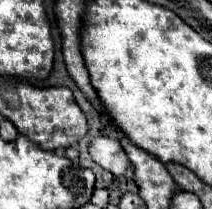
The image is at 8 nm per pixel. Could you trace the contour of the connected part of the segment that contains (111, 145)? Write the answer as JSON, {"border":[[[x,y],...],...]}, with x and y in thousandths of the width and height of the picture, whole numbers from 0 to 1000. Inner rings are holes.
{"border":[[[524,651],[439,660],[420,689],[420,737],[476,804],[514,813],[542,842],[585,837],[613,789],[608,756],[571,708],[561,670]]]}

